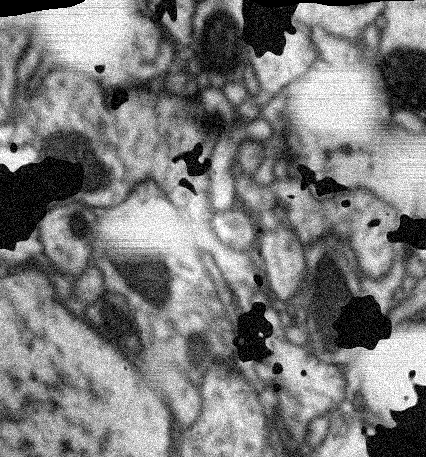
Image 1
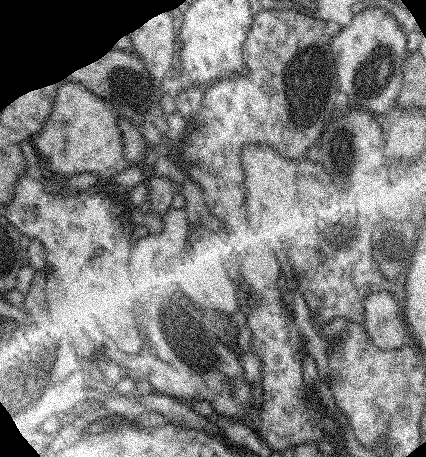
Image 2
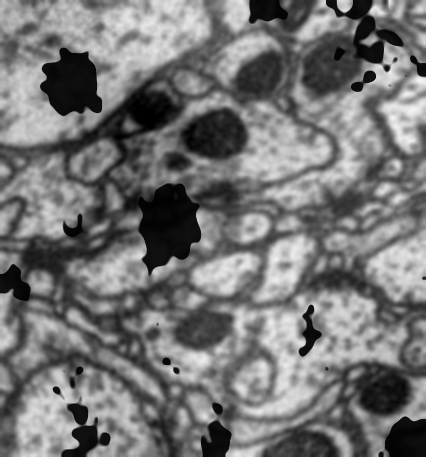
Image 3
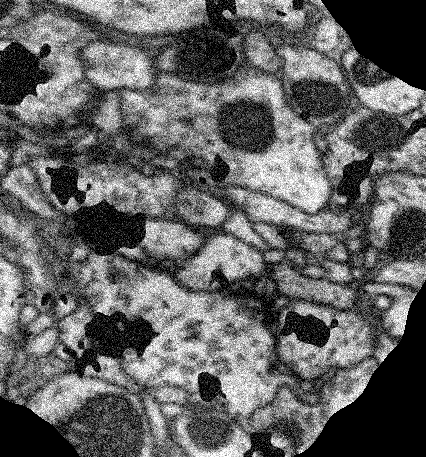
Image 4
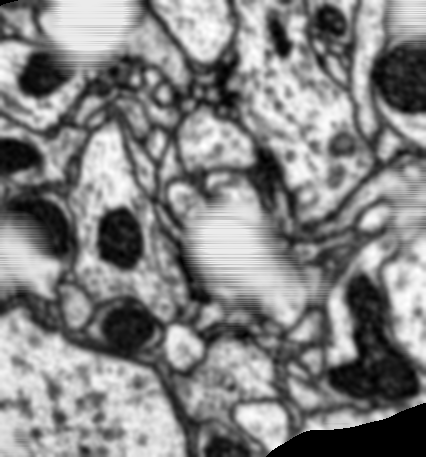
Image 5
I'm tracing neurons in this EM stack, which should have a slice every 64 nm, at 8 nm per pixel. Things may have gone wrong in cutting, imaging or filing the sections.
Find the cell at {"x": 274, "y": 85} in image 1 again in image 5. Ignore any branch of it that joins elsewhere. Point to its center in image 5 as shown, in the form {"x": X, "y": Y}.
{"x": 202, "y": 19}

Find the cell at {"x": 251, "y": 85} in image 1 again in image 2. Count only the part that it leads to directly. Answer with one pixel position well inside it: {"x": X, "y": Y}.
{"x": 135, "y": 146}

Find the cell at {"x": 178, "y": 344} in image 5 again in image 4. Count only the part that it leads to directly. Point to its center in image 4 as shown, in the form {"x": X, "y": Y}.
{"x": 113, "y": 67}

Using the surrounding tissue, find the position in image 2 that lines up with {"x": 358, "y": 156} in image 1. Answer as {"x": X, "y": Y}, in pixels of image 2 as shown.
{"x": 82, "y": 277}

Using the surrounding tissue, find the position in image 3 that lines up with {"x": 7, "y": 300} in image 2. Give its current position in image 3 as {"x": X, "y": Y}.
{"x": 335, "y": 426}

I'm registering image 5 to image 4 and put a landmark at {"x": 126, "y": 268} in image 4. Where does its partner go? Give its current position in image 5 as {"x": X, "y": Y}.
{"x": 297, "y": 209}

